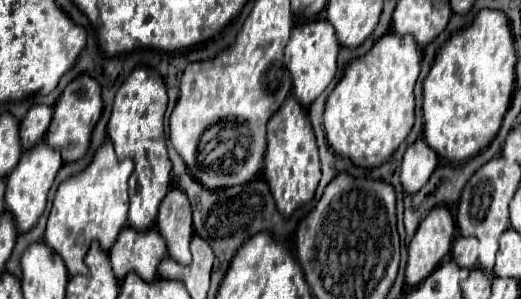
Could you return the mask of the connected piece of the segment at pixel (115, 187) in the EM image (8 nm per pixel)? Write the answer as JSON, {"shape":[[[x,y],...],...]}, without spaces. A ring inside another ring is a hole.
{"shape":[[[107,142],[95,152],[93,160],[85,170],[69,176],[59,184],[57,194],[53,198],[51,214],[47,218],[45,244],[51,246],[57,254],[61,254],[71,276],[81,274],[81,270],[85,270],[81,262],[93,240],[99,240],[101,248],[109,252],[109,246],[113,246],[121,226],[127,224],[127,180],[131,172],[133,162],[119,160],[113,152],[113,146]]]}

